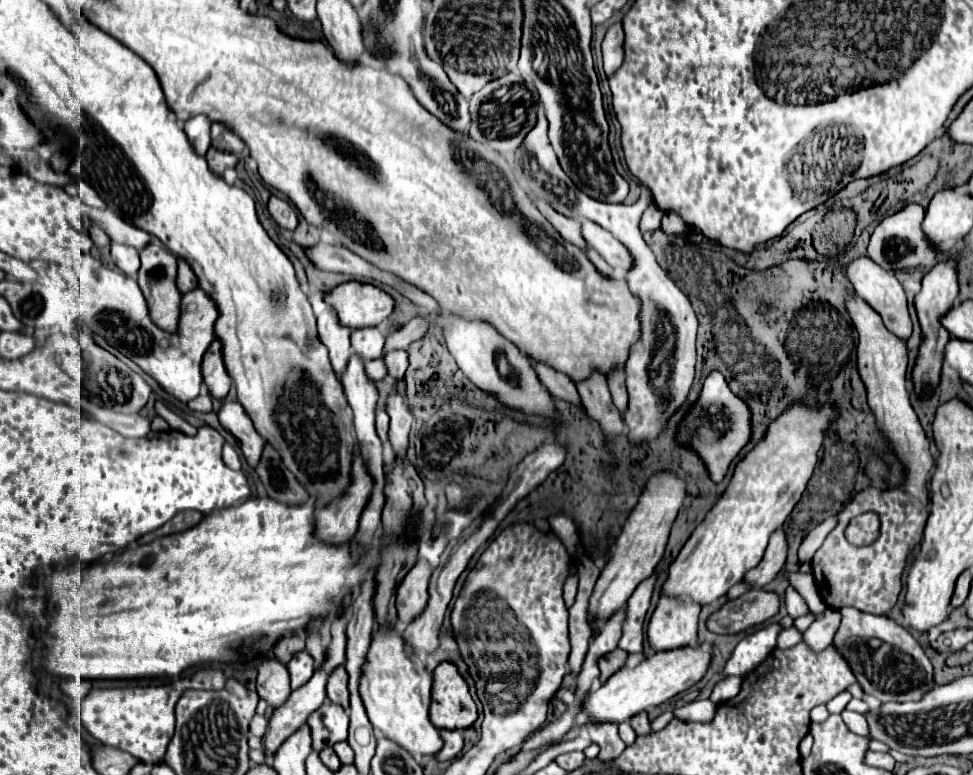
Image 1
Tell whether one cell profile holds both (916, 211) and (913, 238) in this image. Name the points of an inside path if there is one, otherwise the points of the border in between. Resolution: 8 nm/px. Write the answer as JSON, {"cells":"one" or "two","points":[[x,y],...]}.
{"cells":"one","points":[[914,225]]}

